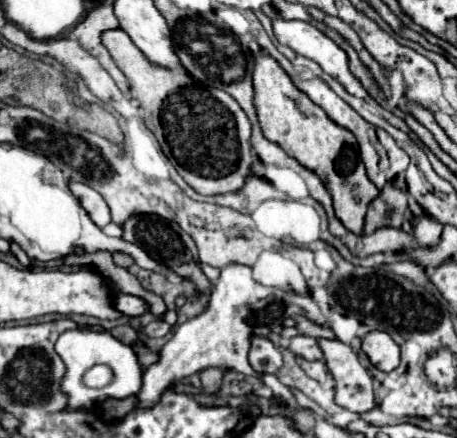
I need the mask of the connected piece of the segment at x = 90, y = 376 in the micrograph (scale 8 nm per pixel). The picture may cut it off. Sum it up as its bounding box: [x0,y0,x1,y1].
[85,367,113,387]

